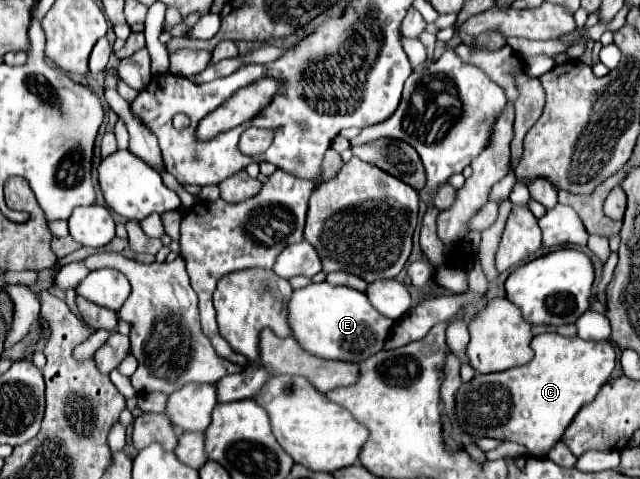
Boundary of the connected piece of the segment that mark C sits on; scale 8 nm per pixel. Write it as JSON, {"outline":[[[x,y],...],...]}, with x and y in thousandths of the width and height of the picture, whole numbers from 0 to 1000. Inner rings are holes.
{"outline":[[[848,693],[839,697],[830,714],[836,735],[827,760],[795,768],[789,777],[773,781],[745,781],[736,797],[727,797],[714,818],[714,877],[720,898],[739,910],[767,910],[777,919],[798,919],[817,927],[830,952],[852,952],[880,910],[880,898],[898,873],[911,843],[930,835],[939,806],[952,793],[961,768],[961,731],[955,714],[930,714],[911,710],[905,701],[883,706],[870,693]]]}

